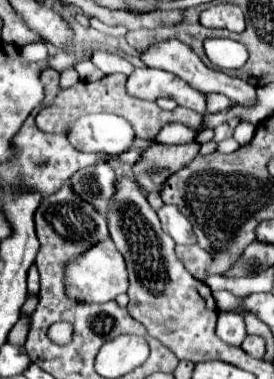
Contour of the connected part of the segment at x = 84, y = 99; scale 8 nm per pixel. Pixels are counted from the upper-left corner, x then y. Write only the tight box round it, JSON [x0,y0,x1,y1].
[35,73,201,141]

